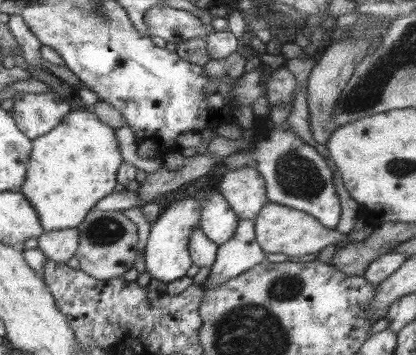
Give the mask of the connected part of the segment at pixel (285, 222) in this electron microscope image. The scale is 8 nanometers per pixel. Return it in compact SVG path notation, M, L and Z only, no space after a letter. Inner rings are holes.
M270 201L266 203L263 210L259 211L258 217L254 218L254 230L256 240L267 253L283 253L288 257L319 253L327 245L339 245L345 239L345 234L328 228L315 219L315 216Z

